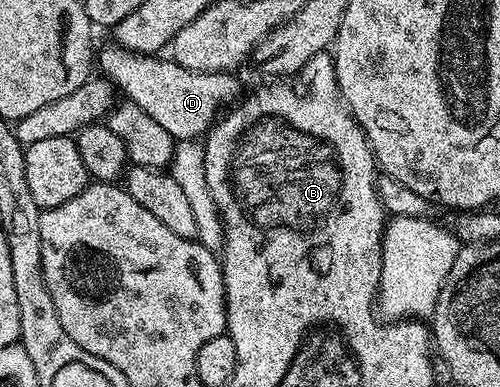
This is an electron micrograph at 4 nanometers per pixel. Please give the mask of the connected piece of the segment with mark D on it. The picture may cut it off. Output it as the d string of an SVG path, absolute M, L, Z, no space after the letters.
M109 43L109 46L102 53L100 50L95 57L99 69L101 65L102 70L100 69L100 72L112 81L120 92L122 89L128 100L133 101L139 107L143 107L143 111L147 111L147 115L151 115L151 119L155 119L155 123L159 123L159 127L163 127L163 131L167 131L167 135L171 135L177 141L204 138L205 134L213 128L213 122L222 116L223 110L232 106L242 96L243 90L241 90L240 79L233 77L237 75L232 72L192 73L190 69L183 68L172 59L160 61L161 59L157 55L132 53L116 43Z

